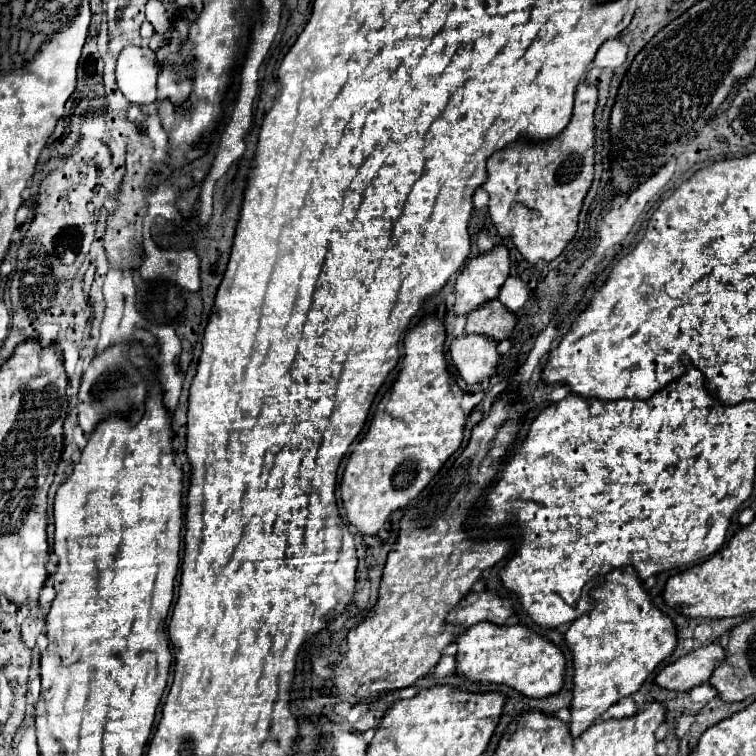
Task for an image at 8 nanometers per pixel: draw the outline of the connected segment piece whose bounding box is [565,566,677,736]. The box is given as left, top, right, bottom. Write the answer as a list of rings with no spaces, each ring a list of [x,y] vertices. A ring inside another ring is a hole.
[[[633,566],[607,574],[607,582],[593,590],[595,608],[579,616],[565,632],[575,660],[571,734],[579,736],[619,698],[635,694],[647,676],[677,648],[675,622],[665,616],[643,588]]]

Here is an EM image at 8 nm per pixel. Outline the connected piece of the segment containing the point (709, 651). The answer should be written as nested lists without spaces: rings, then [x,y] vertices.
[[[719,642],[701,646],[679,660],[667,664],[655,678],[655,682],[669,690],[691,690],[701,682],[709,682],[713,670],[725,662],[725,648]]]

